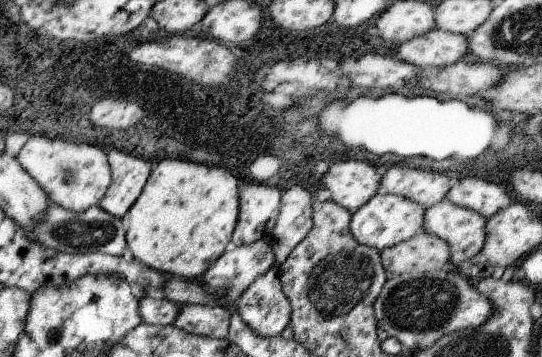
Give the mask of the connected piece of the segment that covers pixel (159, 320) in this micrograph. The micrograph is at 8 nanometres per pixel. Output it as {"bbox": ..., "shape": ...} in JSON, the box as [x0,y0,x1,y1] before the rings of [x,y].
{"bbox":[139,295,179,327],"shape":[[[145,295],[143,299],[139,299],[139,315],[143,319],[143,323],[149,323],[153,327],[167,327],[173,325],[177,315],[179,315],[179,305],[173,301],[165,301],[163,297],[153,297],[153,295]]]}

